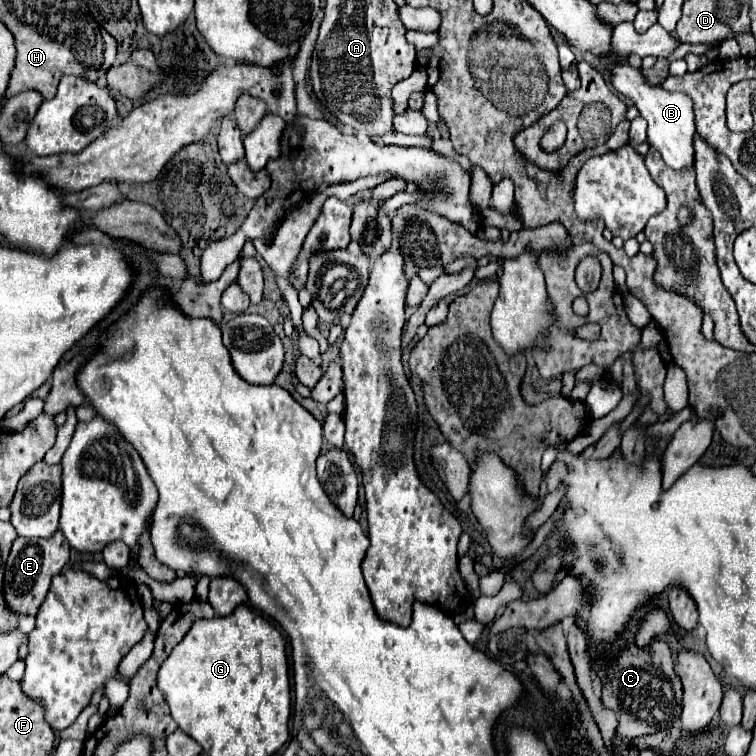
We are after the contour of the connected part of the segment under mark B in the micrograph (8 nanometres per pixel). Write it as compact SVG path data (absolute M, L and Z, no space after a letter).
M620 62L620 64L612 66L610 82L622 96L626 96L634 102L640 116L648 122L648 144L652 144L660 150L662 160L674 170L692 166L692 156L694 156L692 138L696 132L692 98L682 92L668 92L660 86L648 84L646 76L642 74L642 68L632 68L628 62Z

